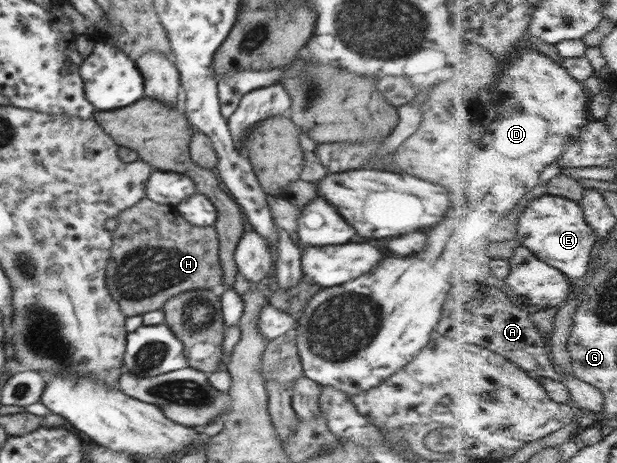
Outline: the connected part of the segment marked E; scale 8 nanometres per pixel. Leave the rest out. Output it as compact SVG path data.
M550 193L535 199L524 210L517 238L545 262L563 270L572 282L592 272L592 260L600 246L599 235L589 224L582 202Z

